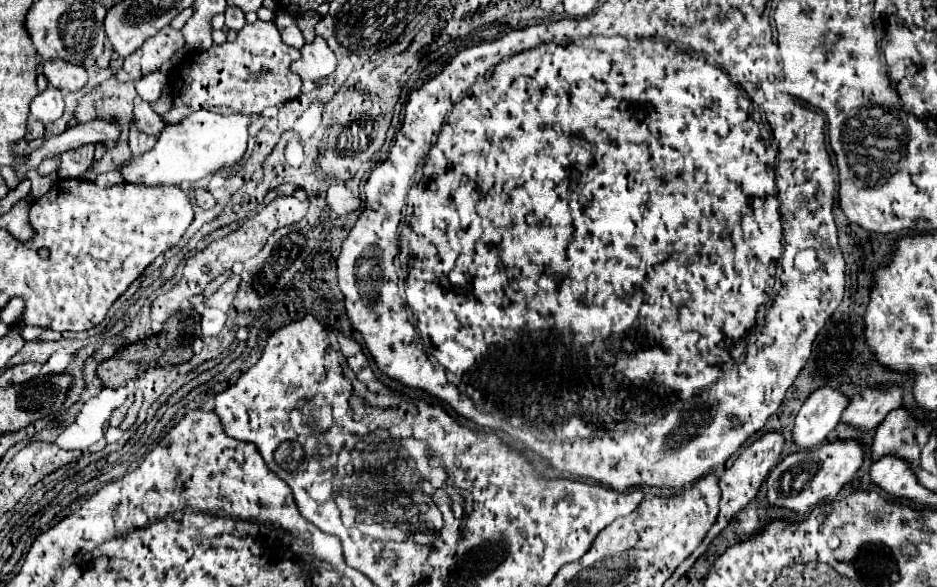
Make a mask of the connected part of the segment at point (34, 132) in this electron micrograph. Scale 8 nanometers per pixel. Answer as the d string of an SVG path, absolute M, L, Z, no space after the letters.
M28 120L28 126L26 126L26 136L24 140L36 140L36 138L42 138L44 136L44 126L38 122L38 120Z

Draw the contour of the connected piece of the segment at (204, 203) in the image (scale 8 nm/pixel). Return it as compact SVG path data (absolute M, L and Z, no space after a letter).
M194 188L194 198L196 198L198 206L200 206L200 208L204 208L204 210L214 208L214 204L216 204L214 196L212 196L208 190L202 190L202 188Z

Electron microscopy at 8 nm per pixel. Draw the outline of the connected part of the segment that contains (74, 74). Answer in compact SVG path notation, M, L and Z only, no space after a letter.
M60 58L46 60L42 64L42 72L52 86L56 86L58 90L64 90L64 92L82 90L88 80L88 74L80 64L70 64Z

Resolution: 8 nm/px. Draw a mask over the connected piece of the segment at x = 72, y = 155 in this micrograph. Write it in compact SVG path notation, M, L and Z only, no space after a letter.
M84 144L76 150L68 150L68 154L60 156L60 168L58 168L58 176L60 178L78 178L82 176L94 162L94 144Z

